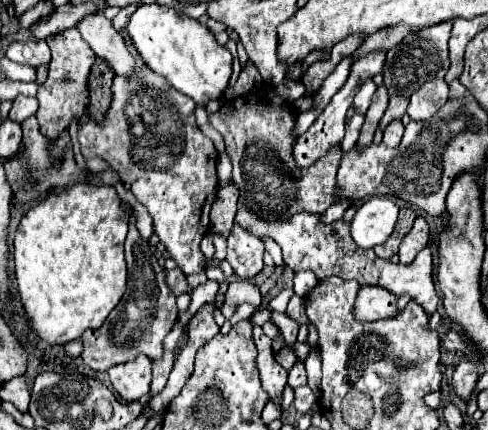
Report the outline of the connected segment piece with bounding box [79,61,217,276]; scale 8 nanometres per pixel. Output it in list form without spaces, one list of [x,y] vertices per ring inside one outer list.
[[[143,61],[137,63],[137,75],[133,81],[123,77],[115,77],[113,81],[113,103],[107,111],[105,125],[97,125],[89,121],[79,131],[79,145],[83,157],[103,157],[111,167],[119,173],[123,183],[131,183],[131,193],[147,207],[149,215],[153,217],[155,233],[159,235],[165,251],[177,263],[177,267],[187,276],[202,272],[205,267],[205,257],[199,249],[201,237],[209,231],[209,211],[213,199],[217,195],[217,149],[213,147],[211,139],[207,139],[197,123],[195,123],[195,103],[193,99],[185,97],[183,93],[175,91],[161,75],[157,77],[149,71]]]

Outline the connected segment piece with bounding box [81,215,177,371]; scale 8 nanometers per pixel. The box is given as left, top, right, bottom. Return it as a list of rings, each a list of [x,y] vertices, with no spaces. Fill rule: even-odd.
[[[135,217],[129,219],[129,235],[125,241],[125,261],[127,261],[127,291],[121,297],[121,303],[109,313],[109,319],[99,329],[85,331],[83,341],[83,361],[95,371],[107,371],[113,365],[119,365],[121,359],[137,359],[137,355],[147,355],[151,361],[163,357],[165,335],[173,329],[177,321],[175,297],[169,295],[165,283],[165,269],[157,263],[151,247],[139,237],[135,227]]]

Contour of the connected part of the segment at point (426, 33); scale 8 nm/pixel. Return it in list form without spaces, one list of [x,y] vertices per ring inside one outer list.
[[[451,21],[437,23],[433,27],[425,27],[421,31],[409,33],[399,45],[387,51],[387,59],[383,67],[383,81],[389,91],[389,97],[411,97],[429,79],[445,77],[449,69],[449,49],[447,49],[449,33],[451,33]]]

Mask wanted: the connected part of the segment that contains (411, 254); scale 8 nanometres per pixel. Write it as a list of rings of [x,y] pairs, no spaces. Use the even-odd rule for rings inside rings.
[[[417,217],[415,219],[415,223],[413,223],[413,227],[411,227],[411,231],[403,237],[403,241],[401,241],[401,247],[399,247],[399,261],[403,263],[403,265],[407,265],[407,263],[411,263],[413,259],[415,259],[415,255],[421,251],[421,249],[425,249],[425,245],[427,245],[427,241],[429,241],[429,227],[427,227],[427,221],[423,219],[423,217]]]

